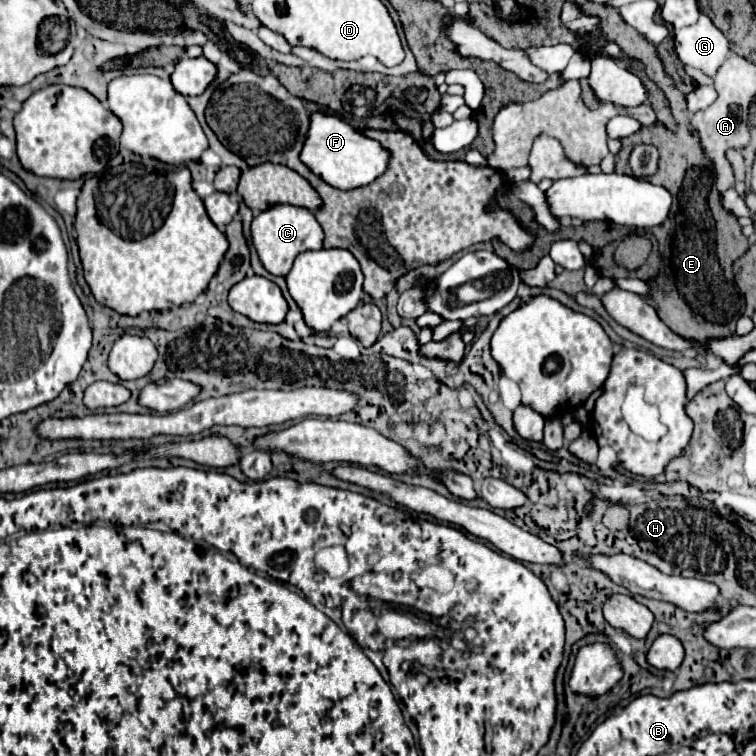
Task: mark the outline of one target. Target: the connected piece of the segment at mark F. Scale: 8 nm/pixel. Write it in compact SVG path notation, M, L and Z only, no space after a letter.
M310 112L310 126L306 132L304 146L300 150L300 160L326 184L338 190L354 190L368 186L388 170L390 158L390 150L386 150L378 140L354 130L342 118L326 112Z

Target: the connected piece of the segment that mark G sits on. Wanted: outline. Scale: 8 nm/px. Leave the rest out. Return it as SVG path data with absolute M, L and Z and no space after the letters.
M700 14L698 22L674 32L674 52L682 64L702 70L714 78L718 68L730 54L726 36L712 24L706 14Z

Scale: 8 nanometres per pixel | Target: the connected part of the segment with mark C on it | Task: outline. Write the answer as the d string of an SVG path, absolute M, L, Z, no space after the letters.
M278 204L272 206L270 210L260 212L252 222L250 234L262 266L274 276L286 276L292 268L294 258L306 250L320 250L324 238L324 232L310 210L298 206L286 206L286 204Z

